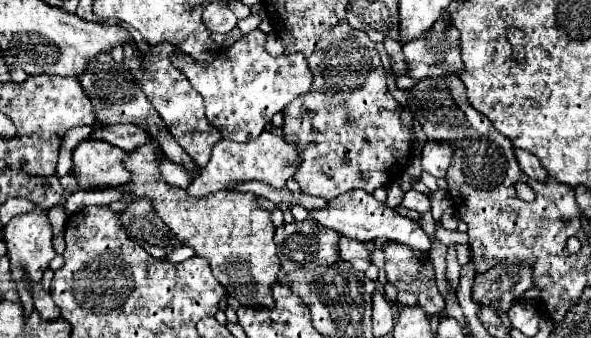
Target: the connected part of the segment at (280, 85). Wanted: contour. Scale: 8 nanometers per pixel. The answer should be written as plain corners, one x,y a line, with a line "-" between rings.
260,29
250,31
232,47
220,51
212,65
200,65
200,61
192,61
192,57
180,51
172,57
172,63
204,97
206,117
214,127
218,127
222,139
242,143
256,139
274,113
282,111
292,99
308,93
312,87
312,73
300,53
272,57
264,49
264,41
266,33

